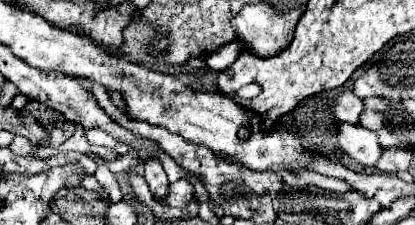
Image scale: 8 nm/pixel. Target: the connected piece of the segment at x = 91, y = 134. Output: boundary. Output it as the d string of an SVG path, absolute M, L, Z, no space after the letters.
M99 129L86 130L86 138L91 145L115 148L120 142Z

